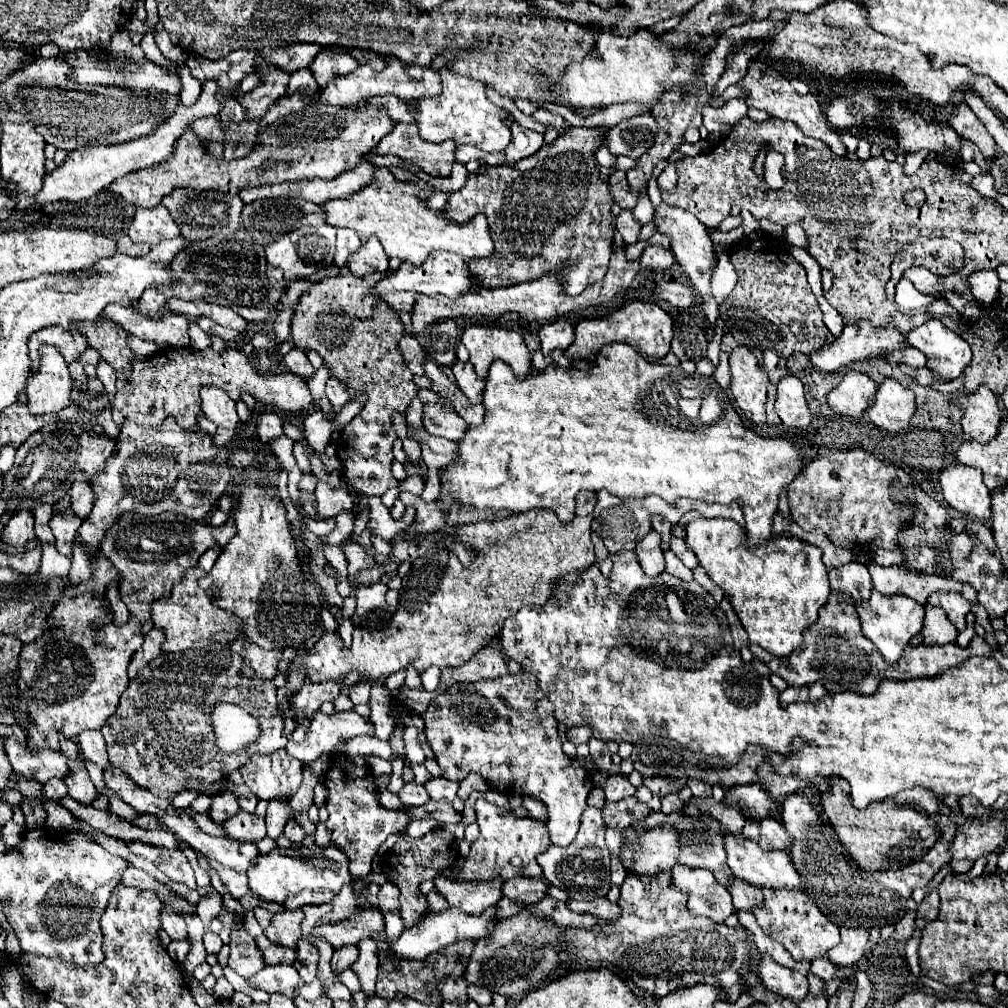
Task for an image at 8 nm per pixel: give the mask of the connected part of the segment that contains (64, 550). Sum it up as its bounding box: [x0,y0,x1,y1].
[50,494,82,558]

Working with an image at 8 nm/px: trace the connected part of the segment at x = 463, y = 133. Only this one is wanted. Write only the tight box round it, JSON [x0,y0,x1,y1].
[414,70,512,152]

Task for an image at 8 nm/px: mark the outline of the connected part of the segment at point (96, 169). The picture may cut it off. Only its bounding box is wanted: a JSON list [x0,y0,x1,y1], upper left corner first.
[46,82,236,202]

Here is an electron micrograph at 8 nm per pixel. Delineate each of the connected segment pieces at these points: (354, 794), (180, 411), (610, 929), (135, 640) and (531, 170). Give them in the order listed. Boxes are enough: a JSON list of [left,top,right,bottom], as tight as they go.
[[324,756,410,878],[112,348,312,430],[564,870,748,1002],[18,594,144,750],[444,128,614,296]]

